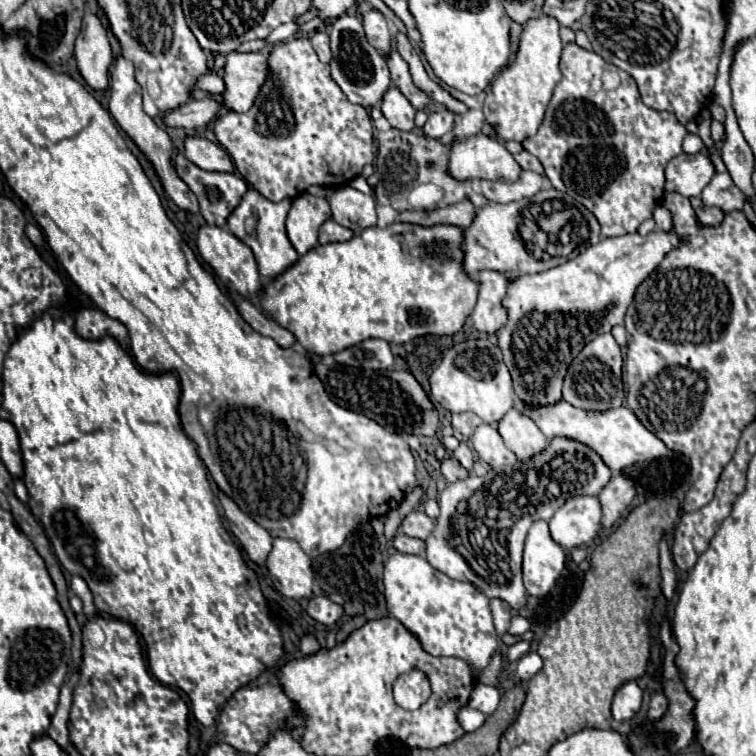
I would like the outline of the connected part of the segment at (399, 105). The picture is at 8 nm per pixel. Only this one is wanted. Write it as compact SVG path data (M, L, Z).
M391 86L387 90L387 94L383 96L383 104L381 104L381 112L383 116L389 120L389 124L397 130L409 132L415 128L415 108L409 104L409 100L399 92L399 88Z

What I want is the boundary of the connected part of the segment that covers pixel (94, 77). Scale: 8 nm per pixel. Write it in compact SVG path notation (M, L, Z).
M85 14L79 40L75 42L75 58L81 76L95 90L105 90L109 66L113 62L107 30L95 14Z

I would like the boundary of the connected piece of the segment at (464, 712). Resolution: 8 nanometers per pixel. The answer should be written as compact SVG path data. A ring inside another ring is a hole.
M463 706L457 712L457 718L459 718L459 724L461 724L461 728L465 732L473 732L473 730L477 730L485 722L485 714L479 712L479 710L473 710L469 706Z

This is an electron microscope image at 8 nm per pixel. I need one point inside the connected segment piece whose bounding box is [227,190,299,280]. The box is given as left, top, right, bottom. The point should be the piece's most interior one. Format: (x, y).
(274, 253)

